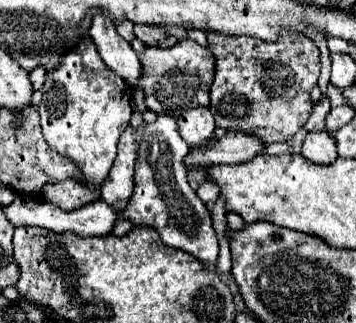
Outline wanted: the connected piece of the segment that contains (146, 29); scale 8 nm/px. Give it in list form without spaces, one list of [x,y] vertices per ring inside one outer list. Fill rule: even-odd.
[[[134,26],[134,34],[146,46],[158,46],[158,42],[166,36],[186,38],[186,30],[180,26]]]

